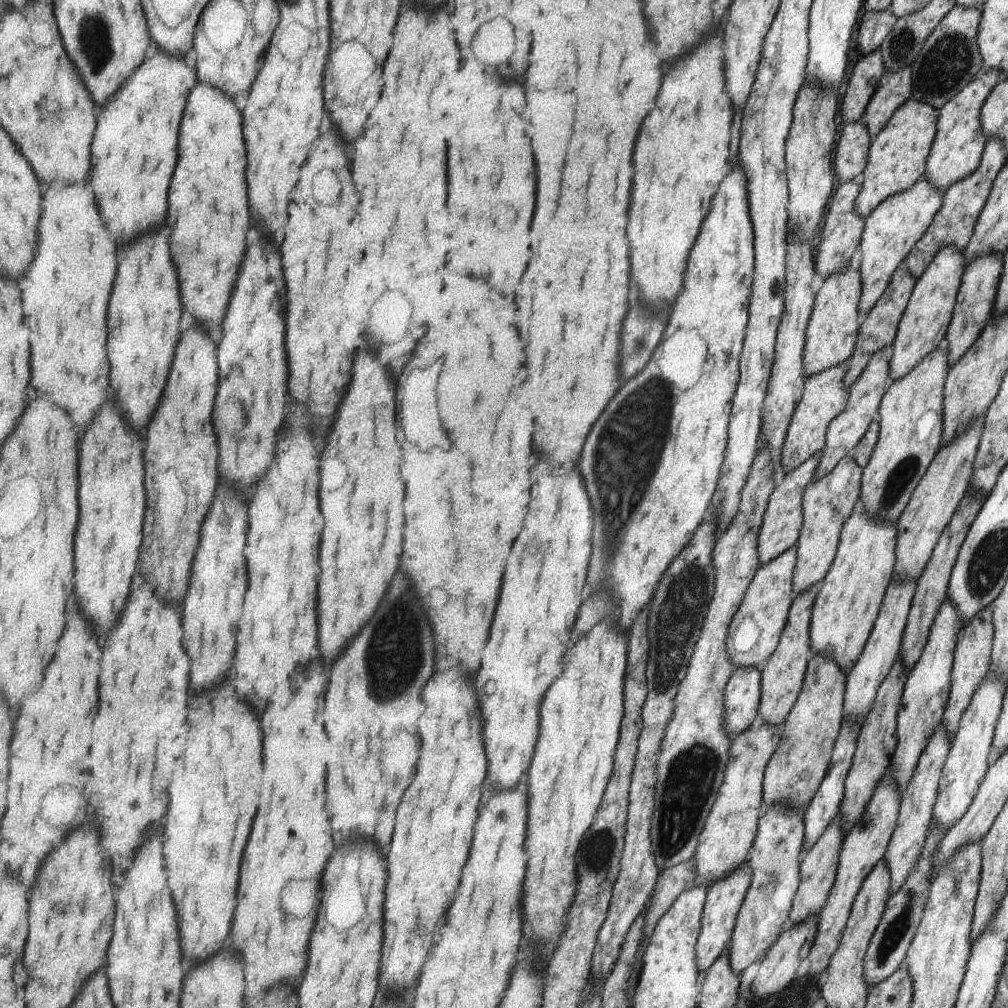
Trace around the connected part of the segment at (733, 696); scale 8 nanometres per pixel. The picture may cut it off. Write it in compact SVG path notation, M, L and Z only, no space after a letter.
M734 667L725 686L725 727L728 735L745 732L758 713L761 702L761 672L756 668Z

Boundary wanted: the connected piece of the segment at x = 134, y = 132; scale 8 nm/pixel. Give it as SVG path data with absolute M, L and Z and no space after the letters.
M159 48L157 54L145 60L135 70L135 76L123 84L119 96L98 111L99 132L95 132L91 158L95 164L93 188L119 242L131 240L165 222L167 192L179 160L177 142L181 118L187 98L199 83L198 72L185 58Z

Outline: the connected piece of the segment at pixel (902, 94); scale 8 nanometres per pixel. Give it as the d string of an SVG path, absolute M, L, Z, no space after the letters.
M911 67L897 72L884 72L877 82L875 92L865 106L861 122L872 138L883 128L893 112L911 98Z

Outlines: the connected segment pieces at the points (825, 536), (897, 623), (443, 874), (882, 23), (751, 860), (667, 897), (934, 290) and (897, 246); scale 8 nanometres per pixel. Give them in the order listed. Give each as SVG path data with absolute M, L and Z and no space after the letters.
M848 454L835 464L835 468L815 482L811 481L801 498L802 522L796 540L796 558L791 580L794 595L807 592L825 576L835 556L838 534L859 496L861 470Z
M905 580L905 582L890 582L885 589L877 618L871 627L869 636L863 645L859 658L853 664L853 668L845 676L845 692L843 692L842 722L849 724L862 724L867 712L871 710L871 704L875 698L877 688L883 682L887 671L893 666L897 658L901 634L906 623L906 618L911 606L911 598L915 590L916 581Z
M455 666L449 668L445 672L437 672L429 682L427 688L423 688L423 702L427 704L427 712L423 714L423 720L419 720L419 732L423 736L423 756L419 760L419 776L415 776L415 784L411 784L411 788L407 788L407 796L403 798L403 804L399 806L399 816L397 816L397 828L395 828L395 836L391 842L391 854L389 854L389 872L391 872L391 880L387 884L387 924L385 924L385 946L383 946L383 972L381 972L381 990L379 994L391 994L391 992L405 992L407 988L411 988L415 984L415 978L421 974L423 964L427 962L427 958L431 956L435 944L441 940L441 928L445 924L447 918L447 910L455 898L455 890L459 886L461 880L461 870L465 868L467 860L469 860L469 852L471 852L471 842L473 842L473 828L475 822L479 818L479 808L481 808L481 786L487 780L487 770L489 770L489 758L485 752L485 742L483 742L483 718L481 718L481 706L479 706L479 698L471 680L471 668L467 666Z
M888 9L881 12L862 10L856 38L859 56L864 57L875 51L883 42L884 36L887 36L887 33L893 28L895 21L895 16Z
M773 804L773 806L765 809L763 816L760 816L758 836L755 839L754 846L749 851L749 857L746 859L751 869L750 886L746 890L738 920L734 923L734 934L731 935L729 947L730 967L737 976L740 976L749 964L756 961L759 955L763 956L771 948L771 944L775 944L777 936L781 934L781 925L789 914L793 895L800 882L799 863L802 856L801 846L804 834L801 814L791 812L789 806L781 808L781 804Z
M691 861L661 871L649 902L647 938L642 946L642 954L645 954L659 920L669 912L669 908L683 892L695 888L695 878L697 878L697 868Z
M947 246L947 248L939 250L923 274L914 282L891 345L892 354L889 358L889 364L887 364L888 384L895 382L895 380L901 380L905 374L911 372L912 368L915 368L916 364L919 364L924 356L944 343L946 328L951 318L964 268L965 260L963 260L958 248Z
M919 178L911 188L886 198L869 213L869 216L866 216L854 261L854 267L859 271L860 278L859 302L857 302L860 317L866 315L883 294L889 278L895 269L901 266L913 245L923 236L927 225L941 208L941 202L942 192L927 184L927 179Z

